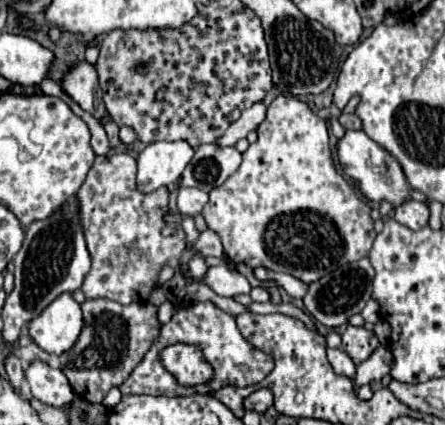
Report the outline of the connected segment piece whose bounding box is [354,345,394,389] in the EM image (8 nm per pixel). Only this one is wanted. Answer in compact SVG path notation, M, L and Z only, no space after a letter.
M380 345L366 361L362 361L358 365L358 373L356 373L356 381L354 381L356 389L360 385L366 385L366 383L370 383L370 381L374 381L374 379L384 377L386 373L390 373L392 361L394 361L392 359L392 351L388 347Z

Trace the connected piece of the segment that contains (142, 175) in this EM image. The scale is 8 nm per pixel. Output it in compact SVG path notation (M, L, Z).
M156 141L144 147L138 157L138 189L152 193L162 185L172 185L186 165L194 149L186 141Z

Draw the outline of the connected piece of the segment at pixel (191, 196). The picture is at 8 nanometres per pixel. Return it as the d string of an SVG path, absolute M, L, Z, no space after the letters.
M182 187L178 191L178 209L186 215L198 215L206 203L208 203L208 193L200 189Z

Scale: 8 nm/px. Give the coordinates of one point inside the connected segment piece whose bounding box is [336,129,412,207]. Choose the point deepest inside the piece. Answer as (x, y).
(379, 177)

